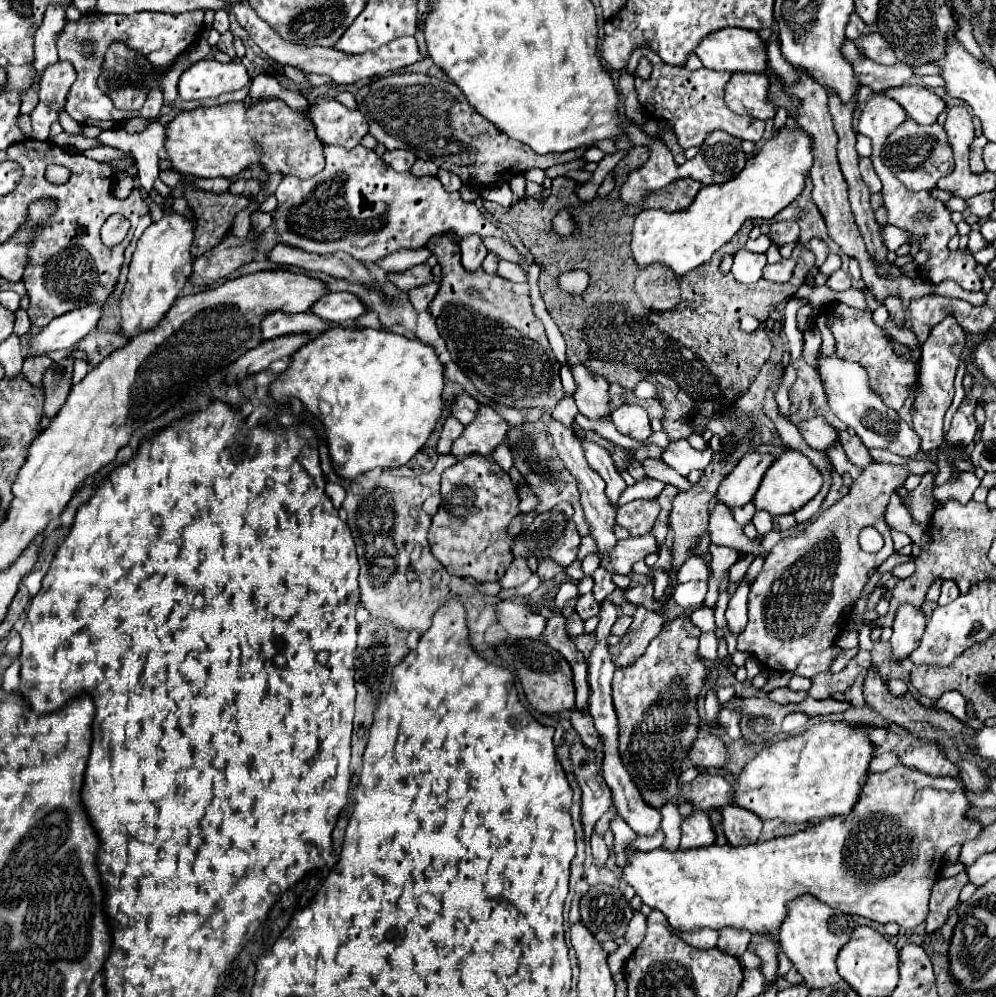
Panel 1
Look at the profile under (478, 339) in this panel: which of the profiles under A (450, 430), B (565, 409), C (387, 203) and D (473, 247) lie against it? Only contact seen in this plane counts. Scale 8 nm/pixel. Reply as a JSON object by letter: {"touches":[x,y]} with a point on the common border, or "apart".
{"A":"apart","B":{"touches":[558,403]},"C":{"touches":[432,237]},"D":{"touches":[462,263]}}

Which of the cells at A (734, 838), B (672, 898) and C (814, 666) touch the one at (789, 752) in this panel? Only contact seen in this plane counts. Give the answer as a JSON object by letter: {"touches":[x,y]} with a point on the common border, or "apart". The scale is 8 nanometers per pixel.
{"A":{"touches":[747,810]},"B":{"touches":[852,807]},"C":"apart"}

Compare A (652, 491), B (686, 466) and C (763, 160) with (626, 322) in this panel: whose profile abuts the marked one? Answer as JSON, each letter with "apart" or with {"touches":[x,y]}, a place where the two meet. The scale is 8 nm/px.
{"A":"apart","B":{"touches":[678,439]},"C":{"touches":[674,211]}}

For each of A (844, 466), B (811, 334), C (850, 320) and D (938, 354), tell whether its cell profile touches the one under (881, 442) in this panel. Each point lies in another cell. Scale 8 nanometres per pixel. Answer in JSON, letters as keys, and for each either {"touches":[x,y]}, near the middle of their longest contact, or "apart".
{"A":"apart","B":{"touches":[815,359]},"C":{"touches":[868,380]},"D":{"touches":[917,435]}}

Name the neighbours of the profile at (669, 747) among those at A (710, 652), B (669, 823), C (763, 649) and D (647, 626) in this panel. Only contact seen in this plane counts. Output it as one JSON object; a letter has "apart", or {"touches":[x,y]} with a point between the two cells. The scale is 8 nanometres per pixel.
{"A":{"touches":[697,650]},"B":{"touches":[668,802]},"C":"apart","D":{"touches":[643,652]}}

